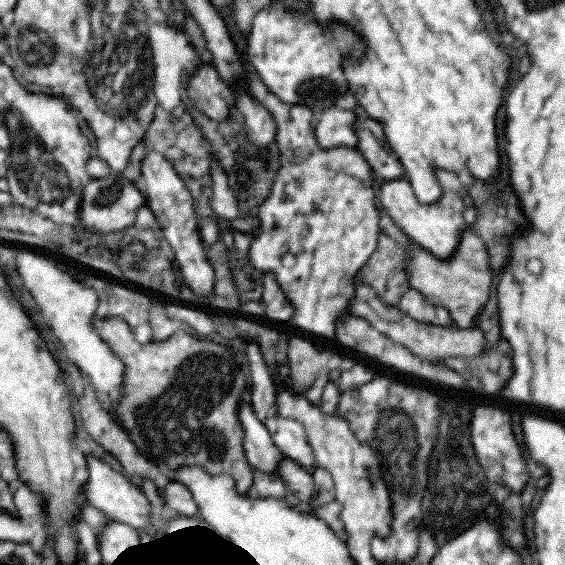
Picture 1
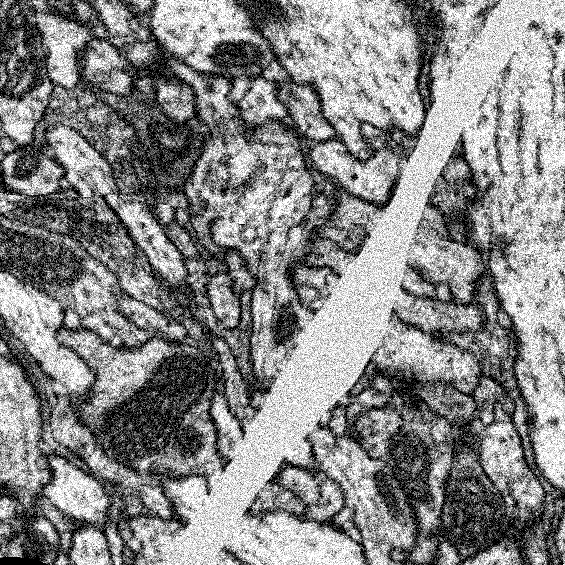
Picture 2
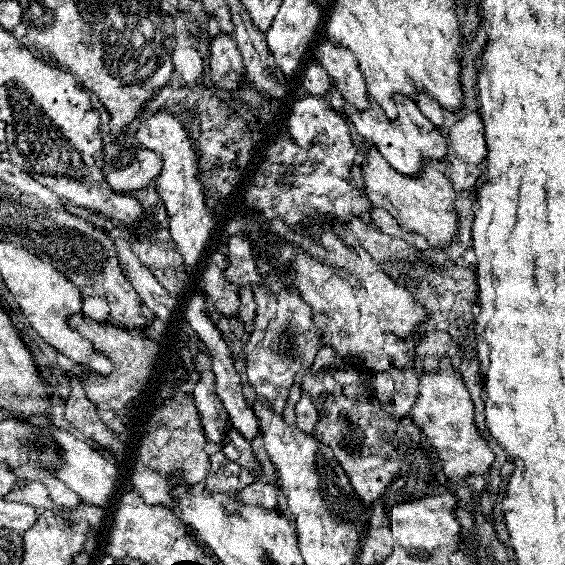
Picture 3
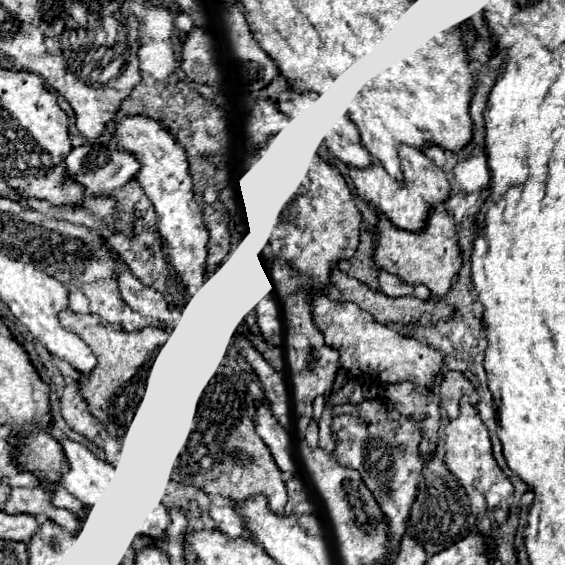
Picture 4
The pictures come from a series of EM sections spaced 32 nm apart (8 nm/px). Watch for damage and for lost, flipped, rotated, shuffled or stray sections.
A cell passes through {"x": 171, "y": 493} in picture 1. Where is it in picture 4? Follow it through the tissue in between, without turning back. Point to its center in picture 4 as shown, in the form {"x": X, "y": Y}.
{"x": 227, "y": 520}

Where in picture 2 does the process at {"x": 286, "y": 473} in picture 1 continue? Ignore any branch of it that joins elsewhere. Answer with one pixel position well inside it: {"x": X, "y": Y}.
{"x": 296, "y": 479}

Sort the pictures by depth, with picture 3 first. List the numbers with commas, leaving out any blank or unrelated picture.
3, 4, 2, 1

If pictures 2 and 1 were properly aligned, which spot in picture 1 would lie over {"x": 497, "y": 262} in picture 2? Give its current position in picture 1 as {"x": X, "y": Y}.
{"x": 503, "y": 283}

